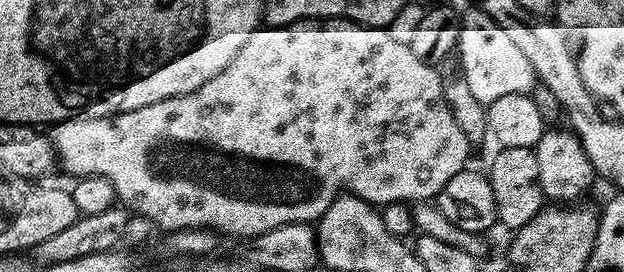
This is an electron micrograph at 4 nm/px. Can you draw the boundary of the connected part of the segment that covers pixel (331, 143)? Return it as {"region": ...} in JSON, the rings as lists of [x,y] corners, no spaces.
{"region":[[[308,20],[305,22],[292,22],[289,26],[269,26],[264,25],[262,28],[256,28],[249,40],[245,40],[245,44],[241,44],[241,48],[237,52],[237,56],[222,70],[217,72],[217,76],[213,76],[213,80],[205,80],[205,84],[201,84],[201,88],[197,88],[188,94],[181,96],[173,96],[169,100],[157,100],[157,104],[149,104],[141,108],[133,108],[129,112],[121,112],[120,114],[112,114],[110,116],[76,116],[66,118],[63,122],[56,122],[50,127],[49,139],[51,145],[55,147],[58,165],[63,165],[63,170],[67,174],[72,174],[72,179],[78,180],[87,177],[103,177],[109,185],[115,190],[116,199],[128,211],[134,212],[136,215],[145,217],[151,222],[152,227],[159,226],[166,232],[174,232],[176,230],[214,230],[216,235],[223,236],[228,234],[231,238],[247,238],[246,240],[254,240],[259,238],[265,232],[273,232],[277,228],[281,228],[285,224],[297,224],[305,222],[308,224],[318,223],[324,212],[333,204],[335,198],[338,198],[344,192],[348,195],[355,195],[365,202],[370,202],[376,208],[388,206],[390,202],[406,202],[414,204],[416,202],[425,202],[434,199],[441,192],[441,188],[445,188],[445,184],[449,184],[449,180],[453,180],[453,176],[457,176],[457,172],[461,172],[468,165],[467,152],[469,150],[469,139],[461,132],[461,128],[457,128],[457,124],[453,120],[453,112],[449,108],[449,104],[445,100],[445,92],[443,91],[443,80],[440,71],[434,65],[419,60],[417,56],[410,50],[408,43],[401,40],[393,40],[390,29],[380,28],[378,26],[361,26],[357,22],[349,22],[346,20]]]}

